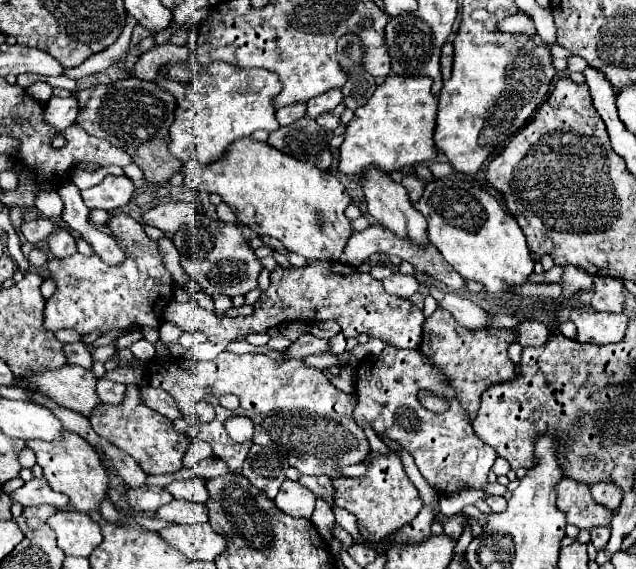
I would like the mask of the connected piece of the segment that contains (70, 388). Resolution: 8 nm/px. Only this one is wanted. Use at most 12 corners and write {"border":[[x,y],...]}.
{"border":[[65,364],[23,376],[31,390],[85,416],[97,378]]}

